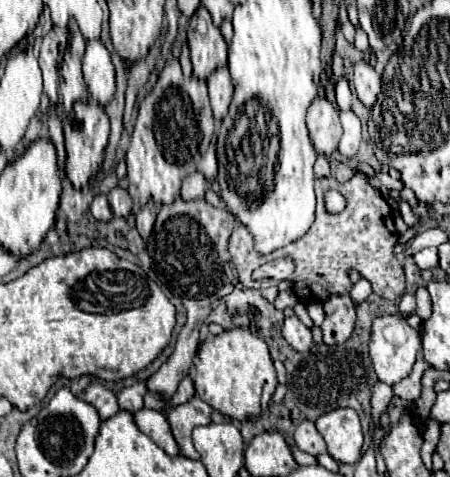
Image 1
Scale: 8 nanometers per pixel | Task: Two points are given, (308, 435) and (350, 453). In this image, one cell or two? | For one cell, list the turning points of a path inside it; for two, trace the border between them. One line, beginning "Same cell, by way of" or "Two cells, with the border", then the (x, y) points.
Two cells, with the border (315, 422), (318, 432), (326, 441), (327, 451)

